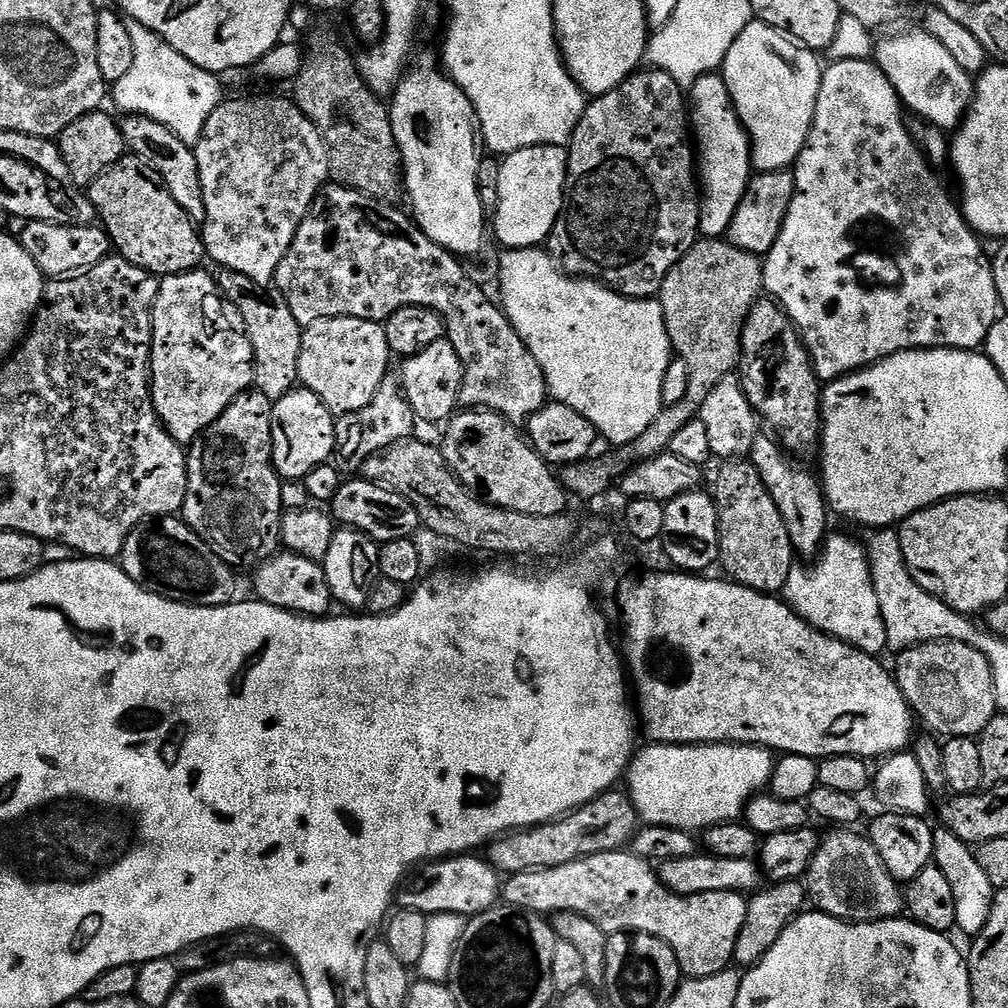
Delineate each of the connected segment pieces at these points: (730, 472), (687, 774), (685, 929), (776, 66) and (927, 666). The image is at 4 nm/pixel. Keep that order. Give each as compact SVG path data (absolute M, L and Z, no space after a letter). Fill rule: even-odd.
M748 458L730 460L719 467L714 499L720 512L720 560L728 560L727 575L737 584L759 589L771 580L787 580L789 570L794 567L793 557L788 555L792 552L792 543L790 534L786 534L782 514L778 514L778 506L774 506L774 498L770 498L770 490L766 490L766 482L762 482L758 470ZM783 552L789 557L772 560Z
M652 744L645 752L635 753L626 773L626 791L645 825L666 826L696 834L727 820L739 821L749 800L769 787L773 767L773 753L759 744Z
M631 850L603 852L574 862L566 862L566 866L514 874L503 881L502 900L509 908L521 908L539 914L573 912L576 916L585 916L586 919L593 920L604 934L645 932L662 938L662 942L666 942L674 950L681 973L688 978L713 976L725 971L733 963L734 946L738 942L742 922L746 922L748 909L748 900L739 892L679 896L660 881L657 869L649 861L635 856Z
M751 22L738 34L722 65L732 105L752 145L752 167L757 173L791 169L812 129L822 75L815 51L801 47L777 28Z
M955 642L918 644L914 648L907 648L905 652L899 653L895 660L896 684L902 690L904 697L908 699L908 707L918 717L919 723L921 720L928 727L925 729L931 730L937 737L979 737L981 730L997 716L996 691L992 685L992 671L988 665L988 660L981 652L971 648L969 644L957 644Z

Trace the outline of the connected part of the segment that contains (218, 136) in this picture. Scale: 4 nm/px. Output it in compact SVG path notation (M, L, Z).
M248 96L245 100L225 99L214 110L214 114L210 114L210 118L206 118L206 126L199 138L196 139L194 151L198 162L198 174L202 182L202 198L206 202L206 214L202 221L202 235L207 259L209 261L213 260L216 264L221 264L219 266L221 269L246 274L246 278L250 278L254 282L265 286L271 285L275 281L276 271L282 262L282 258L286 258L286 254L298 234L298 226L302 226L306 214L311 210L316 197L320 195L321 188L329 183L328 148L324 144L322 134L316 129L311 118L297 106L295 99L288 97L287 100L284 96Z

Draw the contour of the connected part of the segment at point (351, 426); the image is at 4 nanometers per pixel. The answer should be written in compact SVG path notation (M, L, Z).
M399 375L385 376L384 383L380 385L378 394L374 394L370 406L362 406L362 410L351 412L337 419L334 460L341 473L355 473L371 456L378 455L391 444L399 444L401 440L409 439L415 433L412 431L415 430L416 424L418 425L418 417L404 396L401 384L402 380Z

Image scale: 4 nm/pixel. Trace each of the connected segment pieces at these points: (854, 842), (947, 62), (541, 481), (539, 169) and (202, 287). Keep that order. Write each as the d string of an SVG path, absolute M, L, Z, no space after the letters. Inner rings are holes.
M832 830L820 841L814 854L814 862L810 862L806 877L806 896L811 907L818 912L825 912L839 920L865 924L871 920L890 920L899 917L905 911L906 900L902 895L901 885L886 870L878 850L874 850L867 835L856 833L856 830Z
M900 32L897 36L878 40L874 46L874 62L900 96L900 103L909 113L927 122L937 130L955 130L964 121L964 115L972 105L973 77L952 55L946 46L928 32Z
M460 410L447 424L448 429L444 432L444 444L442 443L444 461L448 464L448 469L481 500L527 516L559 516L567 509L564 507L567 506L568 500L570 501L570 496L561 477L552 473L555 471L536 453L525 433L521 429L519 432L516 429L519 427L513 421L487 410Z
M539 144L511 152L499 161L496 236L505 249L543 245L558 222L568 177L568 150L559 144Z
M197 270L195 272L183 272L177 276L165 276L160 280L160 289L156 295L156 305L152 307L152 358L150 361L150 387L152 389L152 405L158 414L164 429L176 439L177 444L188 446L199 437L200 433L206 431L211 424L219 418L222 413L228 409L230 402L234 402L234 398L238 398L238 394L249 391L253 387L256 378L256 359L254 358L254 350L247 333L242 330L237 332L215 332L208 325L208 304L207 300L212 295L217 295L218 284L210 273L205 270Z

